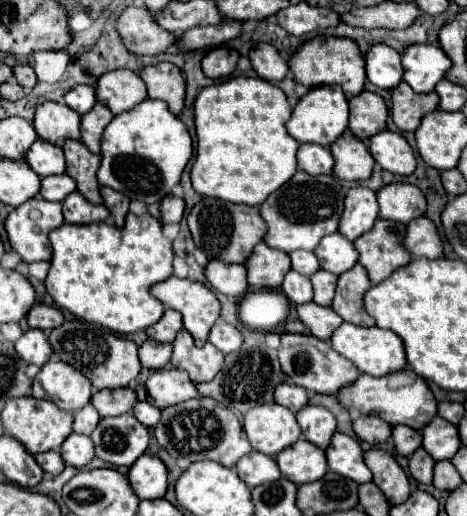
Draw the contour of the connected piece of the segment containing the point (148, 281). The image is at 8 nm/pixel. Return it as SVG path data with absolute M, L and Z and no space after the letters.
M127 215L125 227L117 229L111 223L93 223L93 225L69 225L63 223L55 231L49 233L49 241L53 247L51 269L45 279L45 289L55 301L59 309L67 309L69 313L85 319L89 323L97 323L109 327L115 333L135 333L151 327L163 315L161 301L149 295L149 287L161 283L173 273L173 249L171 243L161 233L161 223L151 215Z

